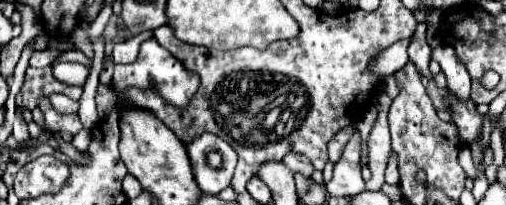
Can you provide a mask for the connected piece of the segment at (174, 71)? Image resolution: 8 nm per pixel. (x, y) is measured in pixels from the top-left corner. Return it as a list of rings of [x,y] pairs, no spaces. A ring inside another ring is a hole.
[[[148,38],[140,44],[140,54],[132,64],[114,64],[112,86],[118,90],[132,88],[132,86],[134,88],[152,88],[164,98],[166,104],[184,110],[190,104],[192,96],[196,94],[196,90],[200,86],[200,78],[196,72],[186,70],[186,66],[178,58],[174,58],[166,48],[162,48],[156,38]]]

